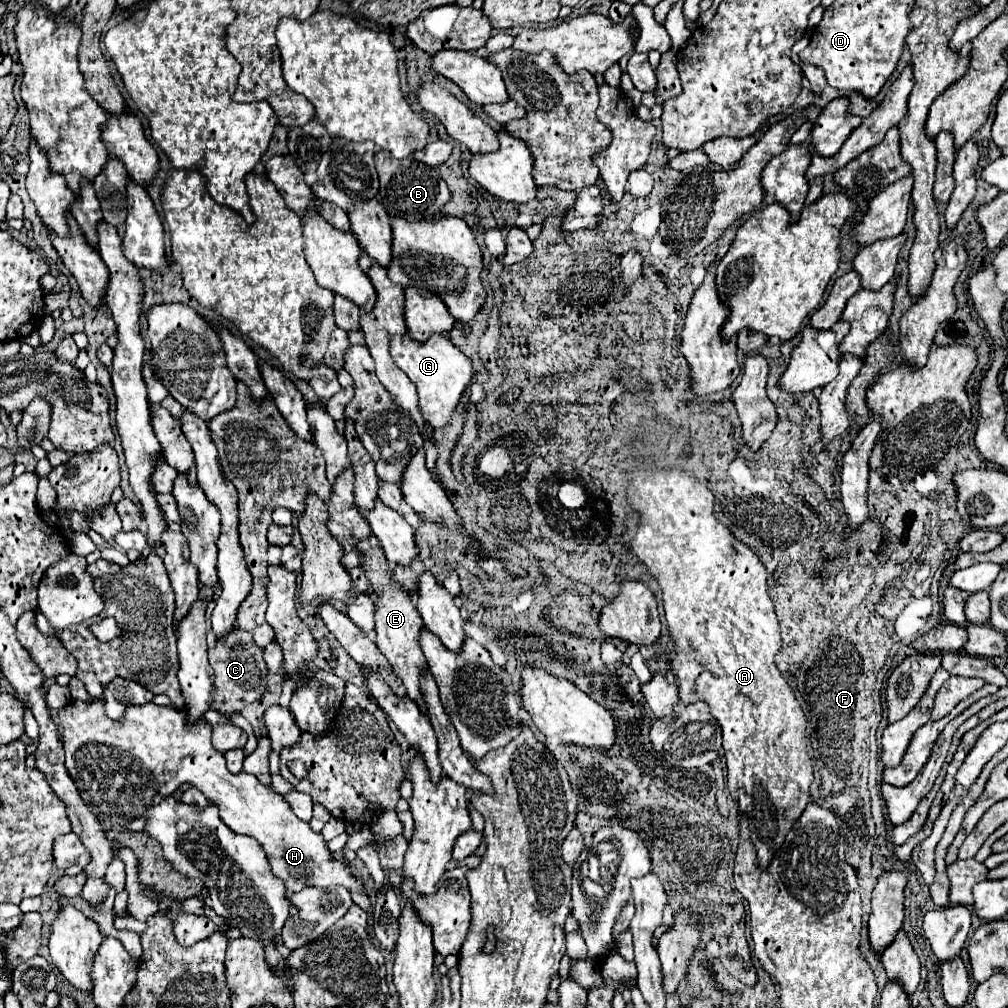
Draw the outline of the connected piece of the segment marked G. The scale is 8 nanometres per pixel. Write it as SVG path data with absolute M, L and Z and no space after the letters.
M391 335L389 349L395 365L415 383L419 395L419 409L423 419L431 427L443 427L449 421L451 411L455 411L463 389L473 379L471 361L457 349L445 335L431 335L425 343L411 339L409 335Z

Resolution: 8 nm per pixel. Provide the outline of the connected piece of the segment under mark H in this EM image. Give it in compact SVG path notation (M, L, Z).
M97 699L91 705L83 701L71 701L67 707L63 707L59 711L59 729L63 729L61 735L63 735L65 765L69 769L69 775L73 777L81 799L97 815L99 823L105 829L125 827L127 821L141 817L145 809L161 803L179 785L189 783L197 787L211 805L219 807L219 817L231 831L255 837L261 843L273 867L273 873L285 883L289 893L301 891L303 887L309 887L309 885L315 885L315 887L343 885L349 891L365 891L363 883L343 863L331 861L329 849L321 833L313 833L305 821L297 819L289 803L283 801L279 793L275 793L273 789L267 789L251 773L245 773L245 771L235 773L235 775L229 773L229 769L225 767L223 753L211 745L211 725L205 719L197 719L195 723L189 723L187 713L181 709L145 703L145 705L129 707L119 721L113 721L105 715L103 699Z

